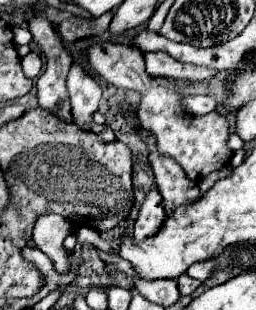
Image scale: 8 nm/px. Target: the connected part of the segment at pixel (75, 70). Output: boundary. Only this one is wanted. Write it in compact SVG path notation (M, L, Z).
M72 62L68 72L68 92L72 102L74 124L82 130L88 130L88 124L92 124L92 112L96 112L102 96L100 86L80 64Z

